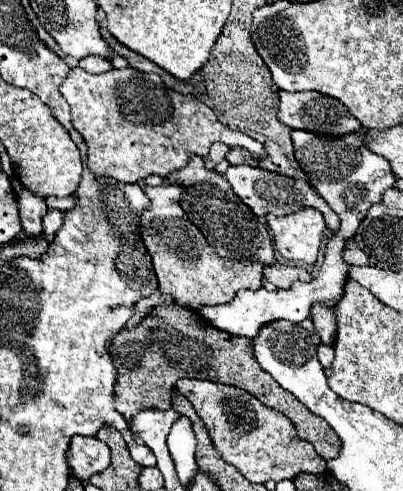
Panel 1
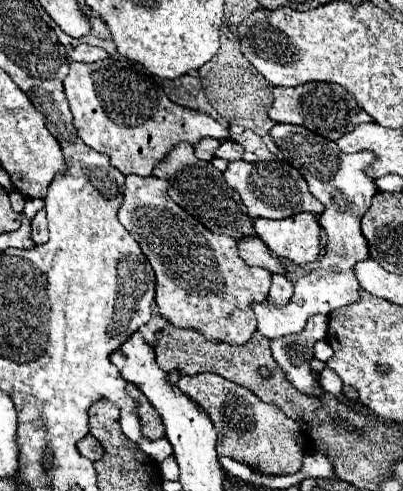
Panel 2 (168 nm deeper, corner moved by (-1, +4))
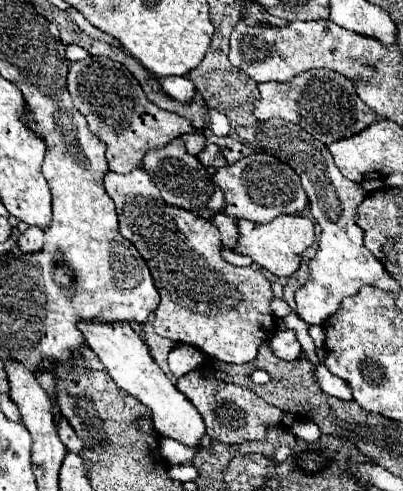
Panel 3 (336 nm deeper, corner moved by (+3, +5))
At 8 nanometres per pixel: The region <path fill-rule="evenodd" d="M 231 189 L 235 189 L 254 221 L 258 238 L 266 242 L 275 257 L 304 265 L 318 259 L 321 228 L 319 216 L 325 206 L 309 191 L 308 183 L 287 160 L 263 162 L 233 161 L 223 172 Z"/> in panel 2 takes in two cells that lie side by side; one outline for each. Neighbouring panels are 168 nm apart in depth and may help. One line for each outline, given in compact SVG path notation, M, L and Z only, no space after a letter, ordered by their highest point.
M272 160L263 162L233 161L223 172L224 179L231 189L235 189L246 206L252 219L286 219L301 212L320 216L325 206L309 191L308 183L298 169L287 160Z
M301 212L297 215L291 215L286 219L253 219L254 230L258 238L266 242L267 249L274 253L275 257L280 257L282 260L304 265L318 259L320 251L320 236L321 228L319 218L313 213Z

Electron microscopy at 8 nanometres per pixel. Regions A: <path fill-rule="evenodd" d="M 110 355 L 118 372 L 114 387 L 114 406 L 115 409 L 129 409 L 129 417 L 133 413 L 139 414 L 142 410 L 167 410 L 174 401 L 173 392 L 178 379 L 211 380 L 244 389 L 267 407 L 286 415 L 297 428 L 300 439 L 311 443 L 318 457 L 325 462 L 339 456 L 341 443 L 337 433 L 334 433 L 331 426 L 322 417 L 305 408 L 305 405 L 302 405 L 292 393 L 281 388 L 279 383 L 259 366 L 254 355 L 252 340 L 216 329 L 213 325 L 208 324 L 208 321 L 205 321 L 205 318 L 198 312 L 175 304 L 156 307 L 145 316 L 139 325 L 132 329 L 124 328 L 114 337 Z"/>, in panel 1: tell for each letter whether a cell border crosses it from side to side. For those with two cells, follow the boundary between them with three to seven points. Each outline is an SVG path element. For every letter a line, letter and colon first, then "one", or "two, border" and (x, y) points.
A: one

